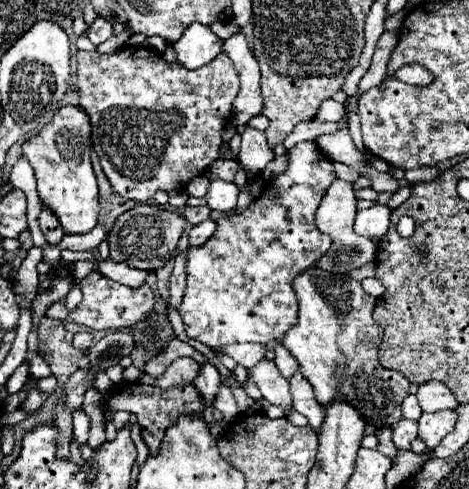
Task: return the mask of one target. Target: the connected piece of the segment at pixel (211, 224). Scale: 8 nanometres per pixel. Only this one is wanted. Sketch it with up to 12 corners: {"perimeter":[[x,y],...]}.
{"perimeter":[[213,219],[195,225],[189,233],[189,245],[199,247],[213,235]]}

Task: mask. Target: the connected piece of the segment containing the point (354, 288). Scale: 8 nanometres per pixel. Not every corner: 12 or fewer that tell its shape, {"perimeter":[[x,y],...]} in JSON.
{"perimeter":[[301,273],[283,345],[323,407],[395,427],[411,383],[377,361],[375,297]]}

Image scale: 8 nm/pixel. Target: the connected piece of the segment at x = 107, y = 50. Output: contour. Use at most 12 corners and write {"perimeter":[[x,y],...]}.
{"perimeter":[[126,24],[120,34],[112,35],[97,47],[110,54],[129,45],[131,31]]}

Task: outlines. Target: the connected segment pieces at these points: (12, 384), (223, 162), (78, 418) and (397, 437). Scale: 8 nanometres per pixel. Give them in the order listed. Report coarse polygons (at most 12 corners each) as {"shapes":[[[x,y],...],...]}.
{"shapes":[[[23,363],[9,377],[7,393],[13,395],[23,389],[29,363]],[[219,158],[207,170],[210,180],[234,181],[239,162]],[[75,415],[75,441],[79,449],[87,445],[89,417]],[[403,419],[393,429],[399,451],[411,447],[417,437],[417,423]]]}

